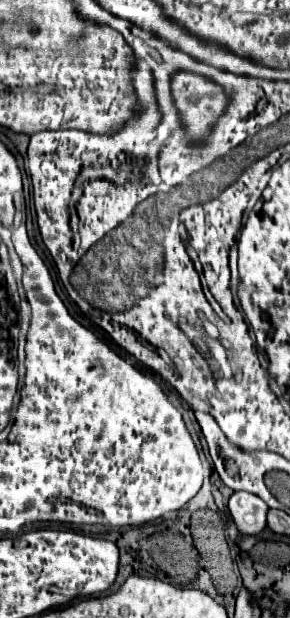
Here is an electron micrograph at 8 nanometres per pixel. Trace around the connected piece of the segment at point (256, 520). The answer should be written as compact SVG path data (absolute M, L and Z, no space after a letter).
M234 493L228 503L230 515L242 535L258 535L266 527L268 505L250 493Z

